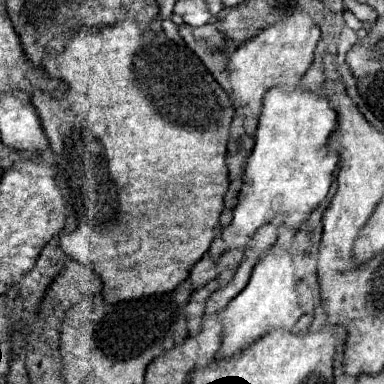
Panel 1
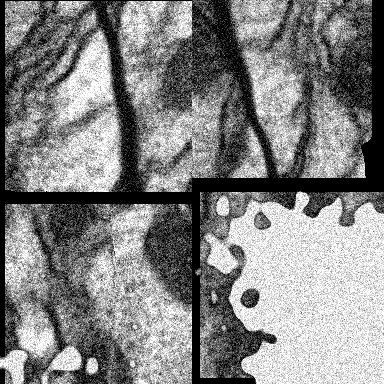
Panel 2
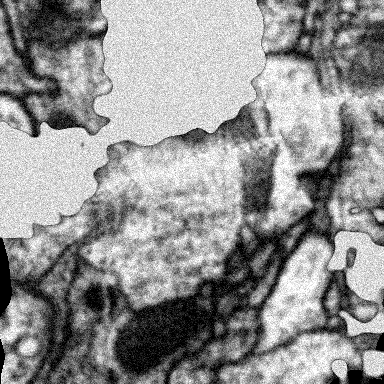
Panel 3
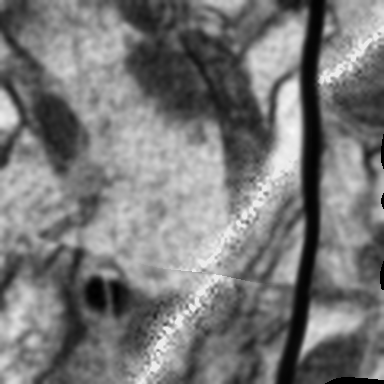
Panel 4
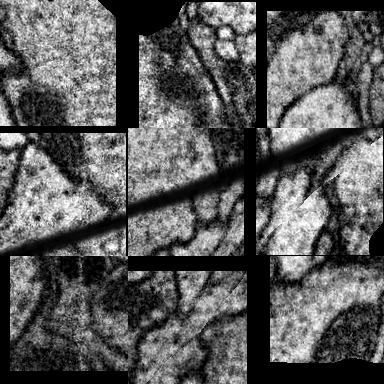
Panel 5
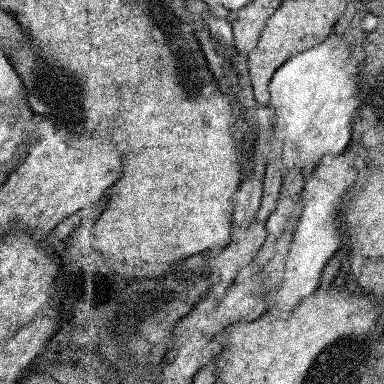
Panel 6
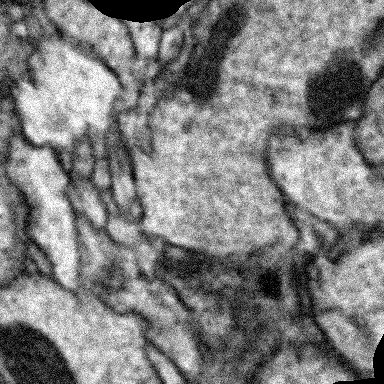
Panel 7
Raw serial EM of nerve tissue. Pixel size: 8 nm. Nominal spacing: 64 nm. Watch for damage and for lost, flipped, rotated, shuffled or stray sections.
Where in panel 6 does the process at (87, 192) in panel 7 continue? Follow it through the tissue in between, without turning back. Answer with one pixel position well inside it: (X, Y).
(283, 222)

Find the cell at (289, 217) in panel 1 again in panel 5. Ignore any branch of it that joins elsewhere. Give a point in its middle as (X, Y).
(311, 128)

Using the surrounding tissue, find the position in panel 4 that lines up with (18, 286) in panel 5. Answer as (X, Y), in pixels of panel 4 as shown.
(48, 323)

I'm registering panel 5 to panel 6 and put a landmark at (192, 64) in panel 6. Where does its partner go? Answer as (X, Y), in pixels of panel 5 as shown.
(201, 89)

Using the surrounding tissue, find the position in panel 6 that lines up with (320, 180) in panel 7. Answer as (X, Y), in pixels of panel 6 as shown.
(73, 173)

